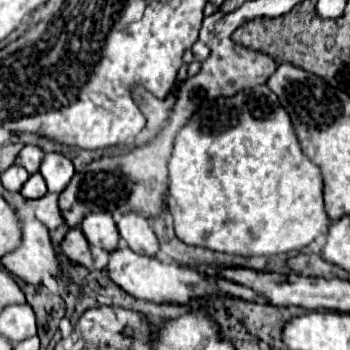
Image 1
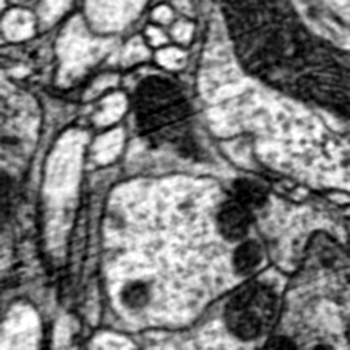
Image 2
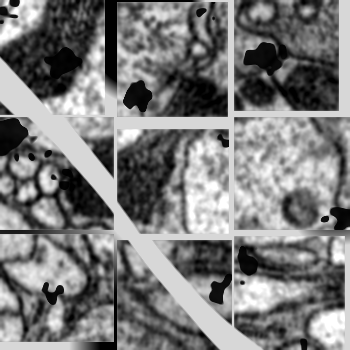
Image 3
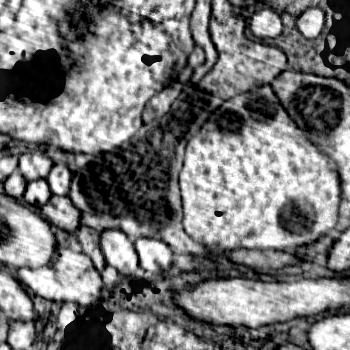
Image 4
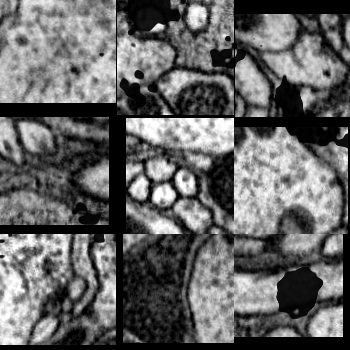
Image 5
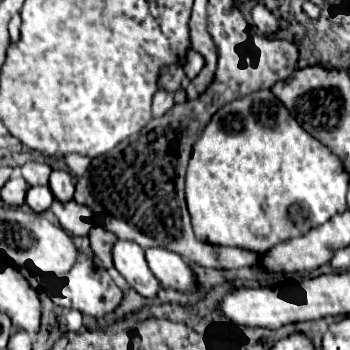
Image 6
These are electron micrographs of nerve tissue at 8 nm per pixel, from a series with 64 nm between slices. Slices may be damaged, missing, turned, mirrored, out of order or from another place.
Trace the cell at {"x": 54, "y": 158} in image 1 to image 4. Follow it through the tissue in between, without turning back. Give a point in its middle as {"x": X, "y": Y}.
{"x": 59, "y": 180}

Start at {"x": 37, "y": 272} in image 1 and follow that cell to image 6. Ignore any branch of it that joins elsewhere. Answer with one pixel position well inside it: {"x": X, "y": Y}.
{"x": 88, "y": 288}

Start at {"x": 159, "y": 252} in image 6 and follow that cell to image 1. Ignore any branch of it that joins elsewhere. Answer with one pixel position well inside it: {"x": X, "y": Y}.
{"x": 134, "y": 230}

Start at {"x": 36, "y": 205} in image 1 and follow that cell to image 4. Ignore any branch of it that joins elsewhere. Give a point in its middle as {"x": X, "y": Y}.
{"x": 60, "y": 211}

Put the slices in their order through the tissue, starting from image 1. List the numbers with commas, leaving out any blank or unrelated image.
1, 2, 3, 4, 5, 6

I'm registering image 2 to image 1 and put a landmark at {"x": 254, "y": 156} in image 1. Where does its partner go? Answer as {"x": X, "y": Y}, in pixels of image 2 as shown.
{"x": 197, "y": 253}

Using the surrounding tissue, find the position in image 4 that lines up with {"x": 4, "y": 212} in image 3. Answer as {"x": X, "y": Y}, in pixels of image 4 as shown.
{"x": 12, "y": 211}

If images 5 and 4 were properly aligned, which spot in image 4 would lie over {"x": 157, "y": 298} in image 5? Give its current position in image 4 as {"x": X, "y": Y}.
{"x": 151, "y": 188}

